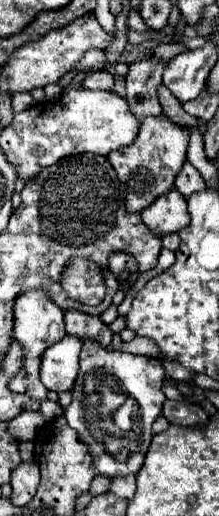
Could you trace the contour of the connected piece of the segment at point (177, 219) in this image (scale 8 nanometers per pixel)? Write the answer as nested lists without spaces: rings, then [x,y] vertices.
[[[174,188],[168,194],[160,196],[150,208],[142,212],[142,222],[150,228],[152,234],[164,236],[178,232],[180,228],[190,224],[190,214],[186,208],[184,196]]]

